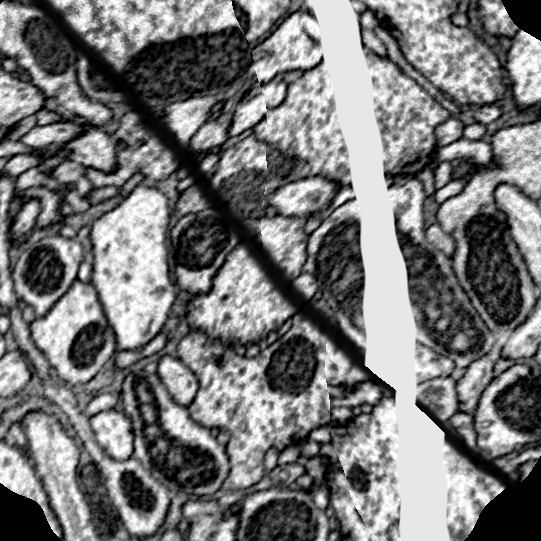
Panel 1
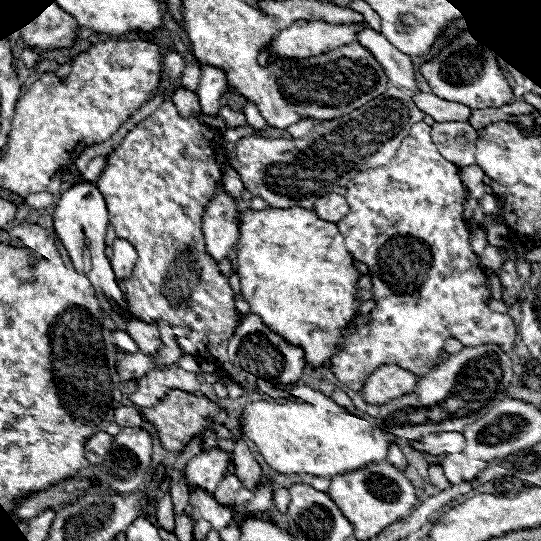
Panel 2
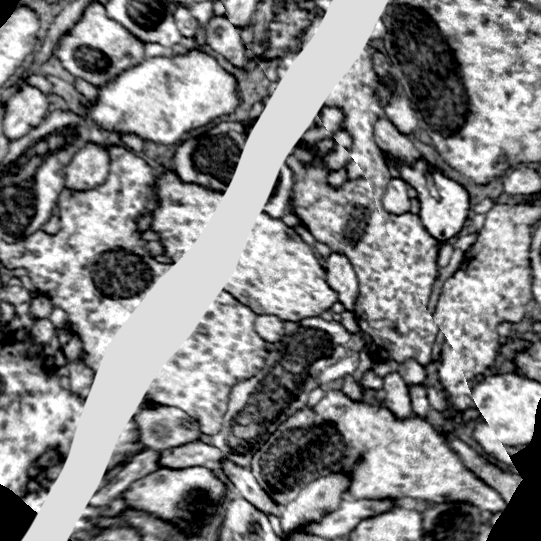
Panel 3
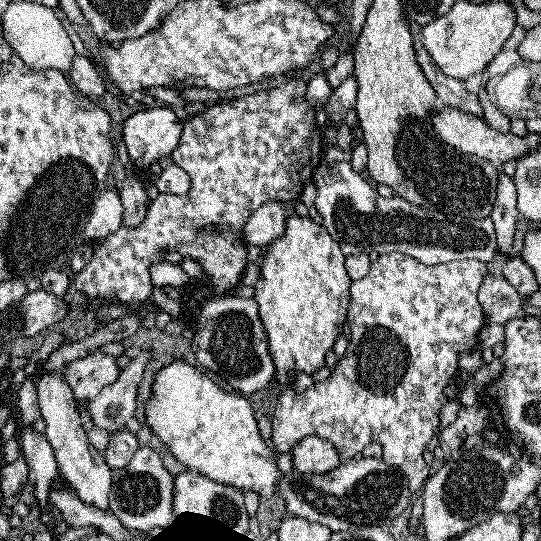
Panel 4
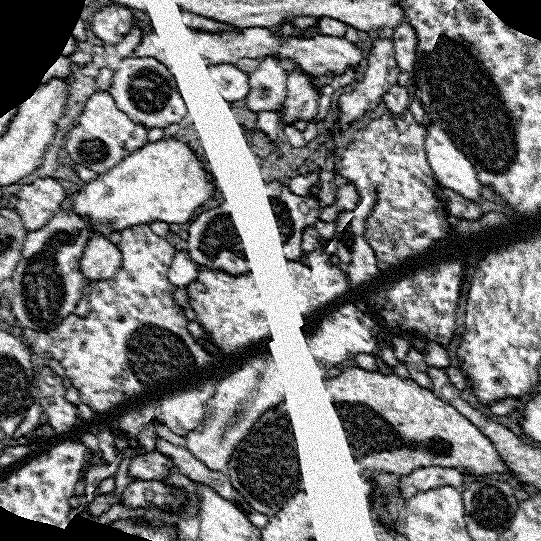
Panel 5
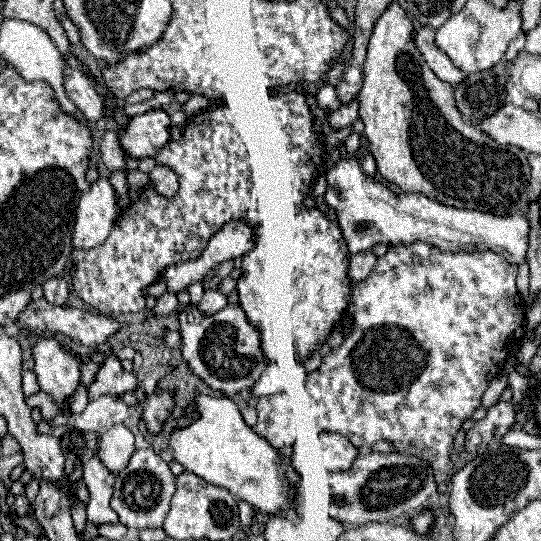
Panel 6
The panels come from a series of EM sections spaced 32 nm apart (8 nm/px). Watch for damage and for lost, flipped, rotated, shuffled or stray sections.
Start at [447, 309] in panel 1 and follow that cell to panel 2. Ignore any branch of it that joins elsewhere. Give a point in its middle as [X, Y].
[295, 172]

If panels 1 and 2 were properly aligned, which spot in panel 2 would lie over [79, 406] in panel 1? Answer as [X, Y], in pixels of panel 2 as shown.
[435, 493]

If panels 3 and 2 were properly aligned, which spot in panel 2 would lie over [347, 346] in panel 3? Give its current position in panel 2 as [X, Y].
[247, 164]

